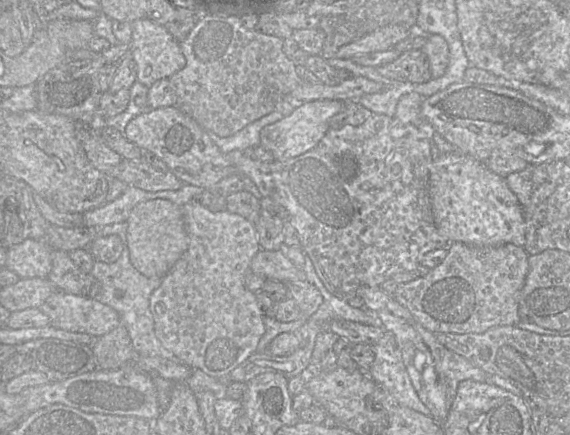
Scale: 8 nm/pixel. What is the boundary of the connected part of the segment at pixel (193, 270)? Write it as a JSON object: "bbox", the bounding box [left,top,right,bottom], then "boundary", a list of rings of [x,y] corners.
{"bbox":[150,201,265,377],"boundary":[[[189,201],[181,206],[185,231],[189,237],[187,250],[177,260],[173,267],[162,277],[160,286],[150,295],[150,311],[154,320],[154,331],[161,344],[174,353],[184,364],[192,369],[200,369],[211,377],[228,377],[228,374],[250,355],[256,352],[258,343],[265,333],[264,314],[261,312],[256,294],[248,290],[244,283],[245,272],[250,266],[251,260],[261,249],[255,225],[241,215],[230,213],[227,210],[211,212],[198,203]]]}

